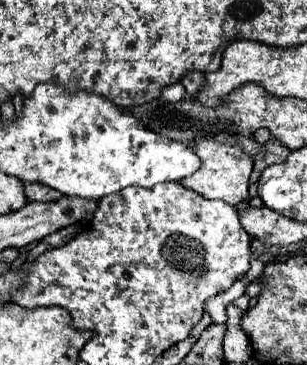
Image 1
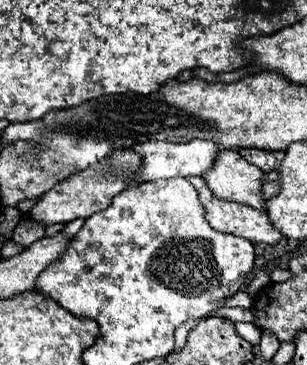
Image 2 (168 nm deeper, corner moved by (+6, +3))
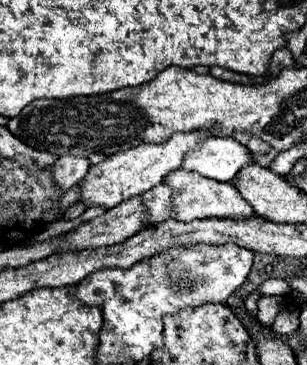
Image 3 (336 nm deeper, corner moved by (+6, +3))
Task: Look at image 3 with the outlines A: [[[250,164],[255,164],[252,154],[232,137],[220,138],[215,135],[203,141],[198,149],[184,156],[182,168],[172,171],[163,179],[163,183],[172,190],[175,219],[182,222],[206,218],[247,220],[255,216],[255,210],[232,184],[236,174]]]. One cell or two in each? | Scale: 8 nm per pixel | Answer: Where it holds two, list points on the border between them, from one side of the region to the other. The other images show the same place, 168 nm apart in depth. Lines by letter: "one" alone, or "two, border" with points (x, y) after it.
A: two, border (182, 168), (199, 172), (209, 178), (231, 182)

